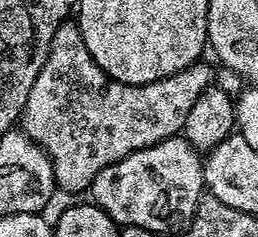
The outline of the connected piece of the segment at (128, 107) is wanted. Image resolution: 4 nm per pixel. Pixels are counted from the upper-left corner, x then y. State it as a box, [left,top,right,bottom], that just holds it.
[20,22,212,194]

